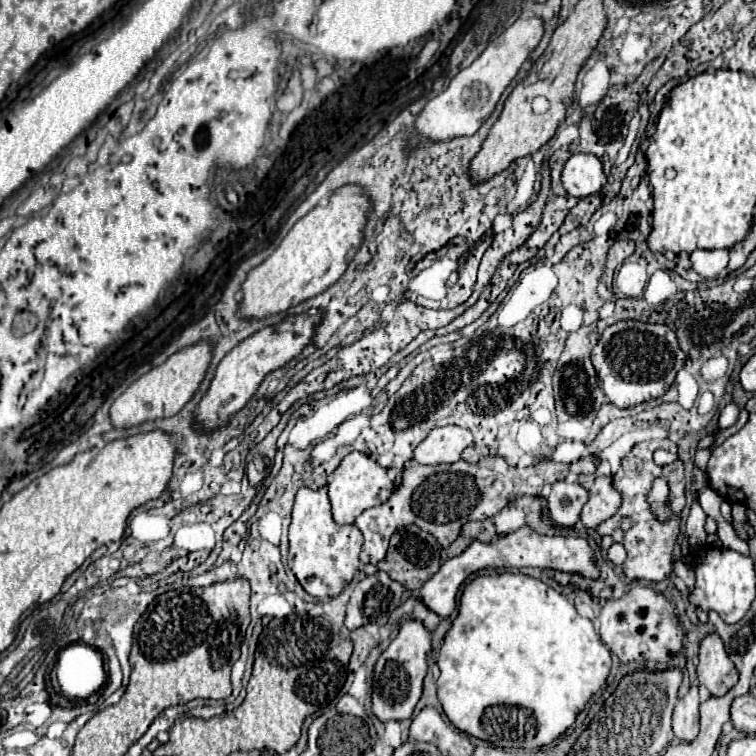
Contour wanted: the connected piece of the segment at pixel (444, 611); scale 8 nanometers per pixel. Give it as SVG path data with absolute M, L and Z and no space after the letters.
M521 526L515 534L501 536L493 540L491 544L483 544L475 540L463 554L447 560L441 570L423 584L423 588L417 592L417 598L437 616L449 618L457 606L457 592L461 584L475 572L481 570L509 570L509 568L523 568L523 566L539 566L539 568L555 568L561 572L577 572L587 578L597 578L599 568L593 562L591 548L585 538L579 536L539 536L529 526Z

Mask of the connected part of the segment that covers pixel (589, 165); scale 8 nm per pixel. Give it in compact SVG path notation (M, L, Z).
M573 154L563 168L563 186L569 196L587 198L605 186L601 160L593 154Z

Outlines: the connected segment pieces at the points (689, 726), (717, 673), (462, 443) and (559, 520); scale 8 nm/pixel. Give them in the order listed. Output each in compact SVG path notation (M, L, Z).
M697 684L677 702L673 710L673 732L679 742L693 742L699 734L699 696Z
M707 634L701 642L697 680L711 696L725 696L739 680L739 674L717 634Z
M459 426L435 428L427 440L415 448L415 462L419 464L441 464L441 462L459 462L467 446L473 444L469 430Z
M565 480L551 486L551 494L545 498L545 514L557 528L571 528L587 502L587 490L581 484L569 484Z

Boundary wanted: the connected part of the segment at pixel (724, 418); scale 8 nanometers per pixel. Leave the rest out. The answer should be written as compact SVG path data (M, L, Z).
M729 402L723 410L721 410L721 416L719 416L719 428L717 430L725 430L729 426L733 426L739 418L739 406L735 402Z

